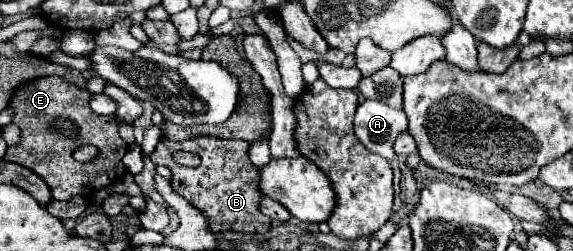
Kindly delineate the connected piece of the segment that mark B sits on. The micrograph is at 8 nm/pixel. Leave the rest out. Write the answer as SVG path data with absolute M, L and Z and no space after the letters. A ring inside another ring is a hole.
M193 136L183 142L161 140L149 158L153 160L153 164L163 164L173 172L173 178L171 178L173 190L207 218L211 232L235 230L235 232L265 234L271 228L271 218L263 216L257 210L257 202L261 200L261 192L257 190L259 170L249 162L247 148L249 148L249 144L243 140ZM177 150L199 154L201 164L197 168L185 168L185 166L175 164L171 154Z

